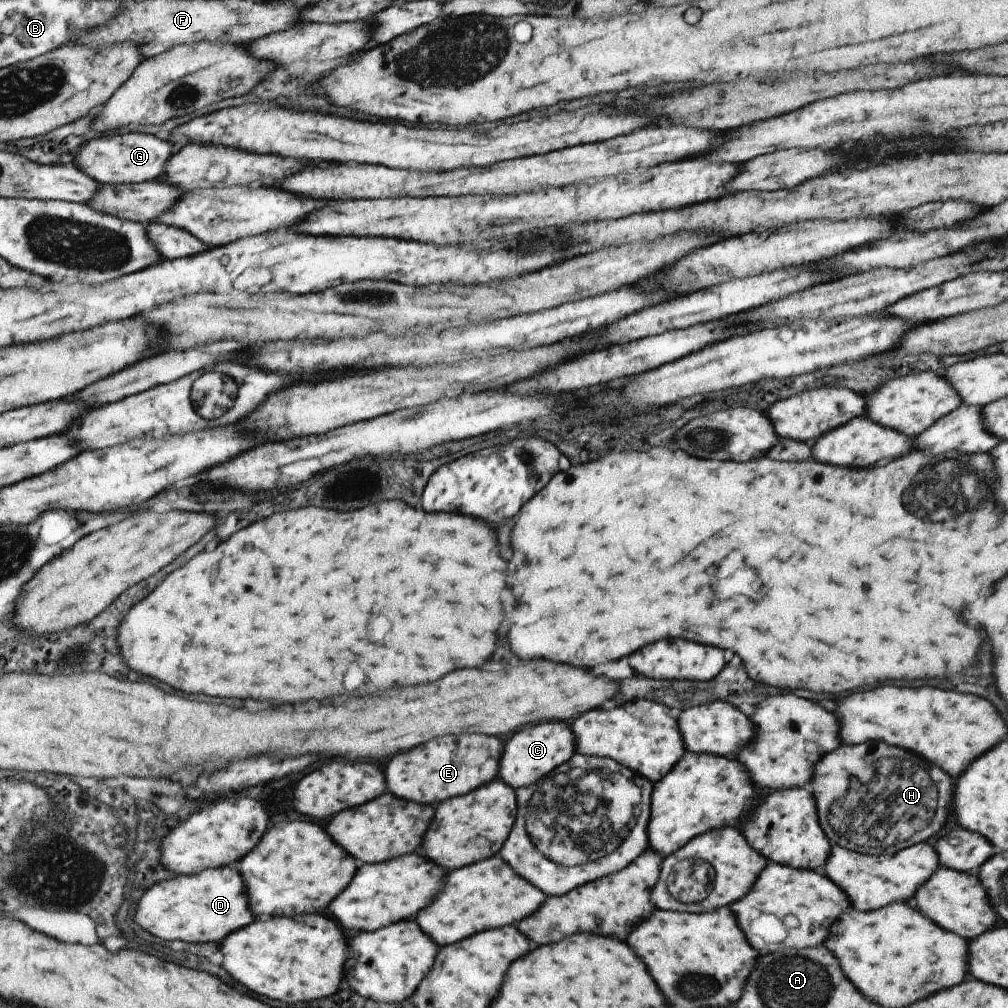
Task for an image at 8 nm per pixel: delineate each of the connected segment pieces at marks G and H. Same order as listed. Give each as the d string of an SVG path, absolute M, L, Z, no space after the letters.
M112 132L82 144L75 165L100 185L139 184L154 181L164 174L164 166L174 154L172 147L172 143L150 134Z
M872 742L870 756L868 756L868 744L866 743L842 744L836 750L824 755L815 764L815 775L803 787L815 796L820 826L832 846L838 845L865 855L893 855L921 842L928 842L930 846L935 847L936 842L942 836L954 828L962 828L953 813L953 790L955 788L952 778L936 766L930 768L930 776L928 776L928 770L922 766L922 760L902 748L894 748L884 742Z

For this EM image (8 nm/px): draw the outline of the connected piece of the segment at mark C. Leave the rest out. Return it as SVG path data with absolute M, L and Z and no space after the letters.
M546 722L536 728L516 732L504 746L504 756L500 760L500 779L515 790L529 787L557 770L561 764L567 763L576 752L577 744L568 722Z

